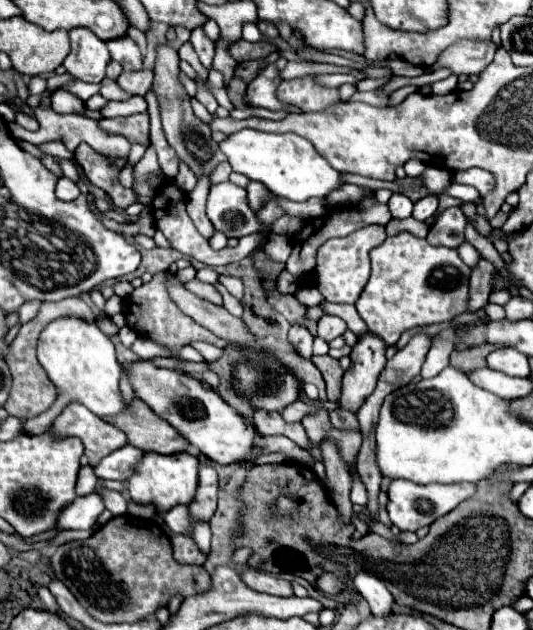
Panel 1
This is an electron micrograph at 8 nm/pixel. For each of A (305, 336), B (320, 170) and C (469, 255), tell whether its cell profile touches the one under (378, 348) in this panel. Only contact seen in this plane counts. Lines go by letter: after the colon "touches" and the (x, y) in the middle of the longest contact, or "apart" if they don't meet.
A: apart
B: apart
C: apart

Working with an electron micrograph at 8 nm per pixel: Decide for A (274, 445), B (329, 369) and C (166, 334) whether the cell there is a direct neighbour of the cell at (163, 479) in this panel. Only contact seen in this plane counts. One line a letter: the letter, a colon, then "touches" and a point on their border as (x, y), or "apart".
A: apart
B: apart
C: apart

